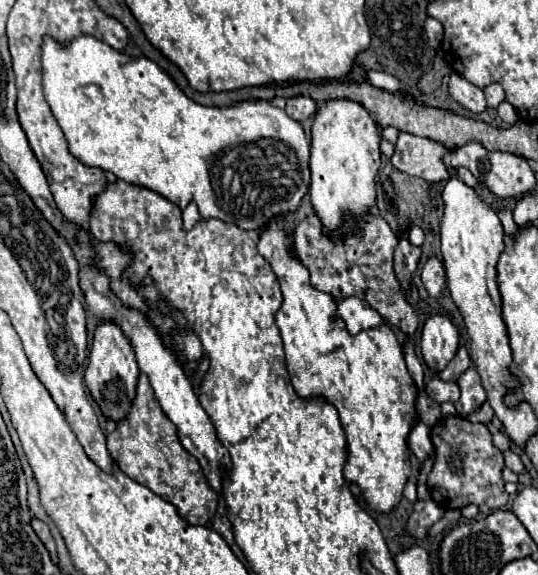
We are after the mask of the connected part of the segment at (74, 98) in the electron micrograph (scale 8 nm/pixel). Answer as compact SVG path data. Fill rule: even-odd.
M43 36L43 56L41 56L41 68L43 68L43 94L47 104L51 106L51 112L57 120L57 124L61 126L65 138L69 140L69 150L73 156L77 156L83 164L87 166L97 166L101 170L111 170L117 178L149 188L161 196L165 196L167 200L171 200L173 204L177 204L181 210L195 200L199 206L199 214L203 220L207 218L219 218L227 224L235 224L243 230L261 230L261 226L265 226L271 218L279 216L279 214L287 214L291 210L297 210L303 194L309 190L309 142L305 138L305 132L301 128L301 124L293 118L289 118L285 114L285 110L273 106L267 100L243 100L237 102L233 106L227 108L217 108L217 106L201 106L197 102L193 102L191 98L187 98L181 88L149 58L141 56L141 58L131 58L123 52L117 52L115 48L111 48L109 44L93 38L93 36L77 36L73 38L69 44L61 44L57 40L53 40L51 36Z

